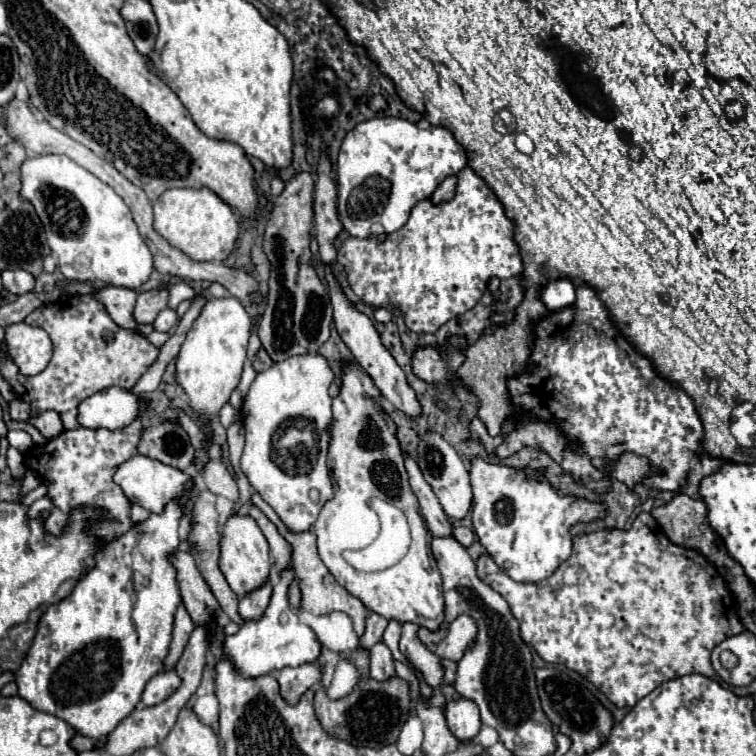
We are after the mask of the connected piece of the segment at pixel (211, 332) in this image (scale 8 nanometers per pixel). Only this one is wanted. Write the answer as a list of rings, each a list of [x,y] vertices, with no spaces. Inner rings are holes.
[[[235,297],[209,299],[199,317],[193,321],[185,343],[177,357],[177,381],[191,399],[191,409],[201,417],[215,415],[239,385],[243,363],[247,359],[247,343],[251,333],[251,317]]]

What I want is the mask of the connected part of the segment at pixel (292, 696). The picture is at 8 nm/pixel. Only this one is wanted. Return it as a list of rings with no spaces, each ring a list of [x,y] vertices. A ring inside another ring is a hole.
[[[305,663],[299,667],[285,667],[281,669],[279,675],[279,685],[281,685],[281,695],[295,703],[313,683],[321,681],[321,671],[315,667],[315,663]]]

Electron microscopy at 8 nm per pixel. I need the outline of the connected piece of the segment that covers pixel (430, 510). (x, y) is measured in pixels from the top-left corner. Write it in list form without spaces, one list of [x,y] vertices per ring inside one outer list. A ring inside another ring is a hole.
[[[405,455],[405,463],[407,463],[407,473],[409,473],[409,483],[413,487],[413,493],[419,499],[419,507],[421,507],[421,513],[425,517],[427,529],[431,531],[433,537],[451,537],[453,525],[451,525],[449,517],[445,515],[445,511],[443,511],[439,499],[435,497],[433,489],[423,479],[417,463],[409,455]]]

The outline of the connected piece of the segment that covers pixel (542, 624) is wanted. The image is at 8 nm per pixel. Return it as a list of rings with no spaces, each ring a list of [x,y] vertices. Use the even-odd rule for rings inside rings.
[[[639,513],[637,519],[633,521],[633,527],[627,529],[627,531],[625,529],[601,529],[601,531],[595,531],[595,533],[573,537],[573,553],[571,553],[571,557],[565,563],[561,563],[559,569],[549,579],[543,579],[539,583],[517,583],[517,581],[513,581],[487,555],[483,555],[479,559],[479,563],[477,563],[477,575],[489,587],[493,587],[497,593],[501,593],[501,597],[509,603],[511,613],[515,615],[515,619],[521,625],[521,637],[523,637],[523,641],[527,645],[535,647],[535,651],[539,653],[539,657],[543,661],[547,661],[547,663],[561,663],[561,665],[565,665],[565,667],[581,673],[595,687],[599,687],[609,697],[609,701],[613,701],[617,707],[633,707],[639,699],[643,699],[645,695],[649,695],[661,683],[665,683],[669,679],[677,679],[677,677],[689,675],[689,673],[699,673],[699,675],[717,679],[721,683],[721,679],[715,675],[715,671],[711,667],[711,651],[713,651],[713,647],[719,641],[723,641],[723,639],[727,639],[727,637],[737,635],[737,633],[743,631],[743,625],[739,623],[739,617],[737,617],[737,611],[735,611],[735,599],[727,591],[727,585],[723,583],[723,577],[715,571],[715,567],[711,567],[711,563],[707,563],[707,559],[703,559],[703,555],[699,555],[699,551],[691,551],[691,549],[685,549],[685,547],[679,547],[679,545],[671,543],[667,539],[667,535],[661,531],[661,527],[655,523],[655,519],[649,513]],[[565,571],[569,571],[571,581],[565,581],[565,577],[563,577]]]

